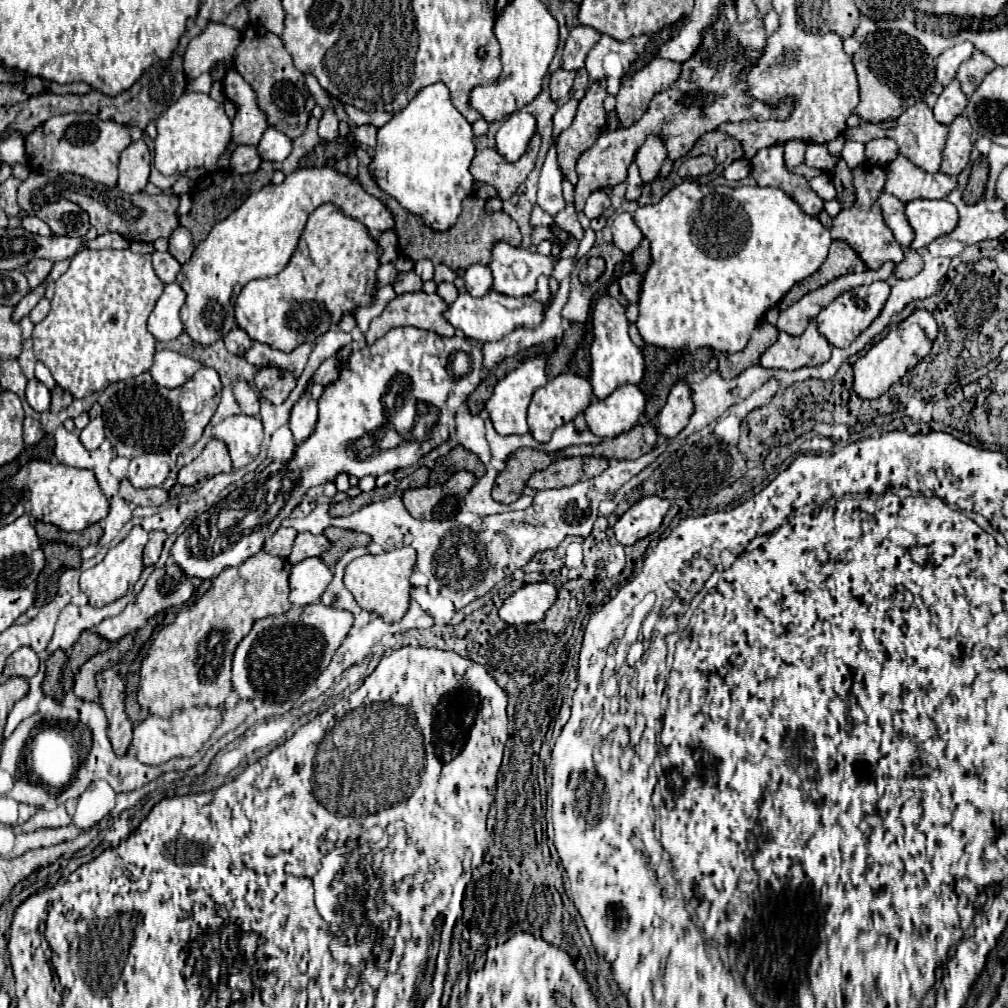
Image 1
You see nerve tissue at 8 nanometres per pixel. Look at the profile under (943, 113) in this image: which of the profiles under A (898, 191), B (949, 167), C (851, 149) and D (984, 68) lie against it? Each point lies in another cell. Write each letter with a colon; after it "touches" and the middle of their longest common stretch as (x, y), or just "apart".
A: apart
B: touches (953, 119)
C: apart
D: touches (960, 87)

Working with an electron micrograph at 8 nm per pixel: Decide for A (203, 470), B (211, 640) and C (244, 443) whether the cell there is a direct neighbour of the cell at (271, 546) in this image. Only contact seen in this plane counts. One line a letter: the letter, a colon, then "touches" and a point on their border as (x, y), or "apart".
A: apart
B: touches (273, 554)
C: apart

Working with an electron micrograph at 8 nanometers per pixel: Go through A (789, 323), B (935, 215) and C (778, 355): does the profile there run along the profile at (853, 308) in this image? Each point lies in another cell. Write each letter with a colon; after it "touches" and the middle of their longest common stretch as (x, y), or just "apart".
A: touches (845, 292)
B: apart
C: touches (822, 334)

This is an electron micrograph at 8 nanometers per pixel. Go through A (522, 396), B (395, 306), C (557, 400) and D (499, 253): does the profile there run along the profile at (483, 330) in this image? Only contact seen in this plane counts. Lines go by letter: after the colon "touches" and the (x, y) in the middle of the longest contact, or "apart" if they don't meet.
A: apart
B: touches (447, 320)
C: apart
D: touches (514, 296)

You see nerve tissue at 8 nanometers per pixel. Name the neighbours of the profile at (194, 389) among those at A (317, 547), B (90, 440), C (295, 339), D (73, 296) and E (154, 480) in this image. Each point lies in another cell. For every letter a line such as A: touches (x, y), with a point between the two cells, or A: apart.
A: apart
B: touches (103, 426)
C: apart
D: touches (133, 376)
E: touches (152, 451)

